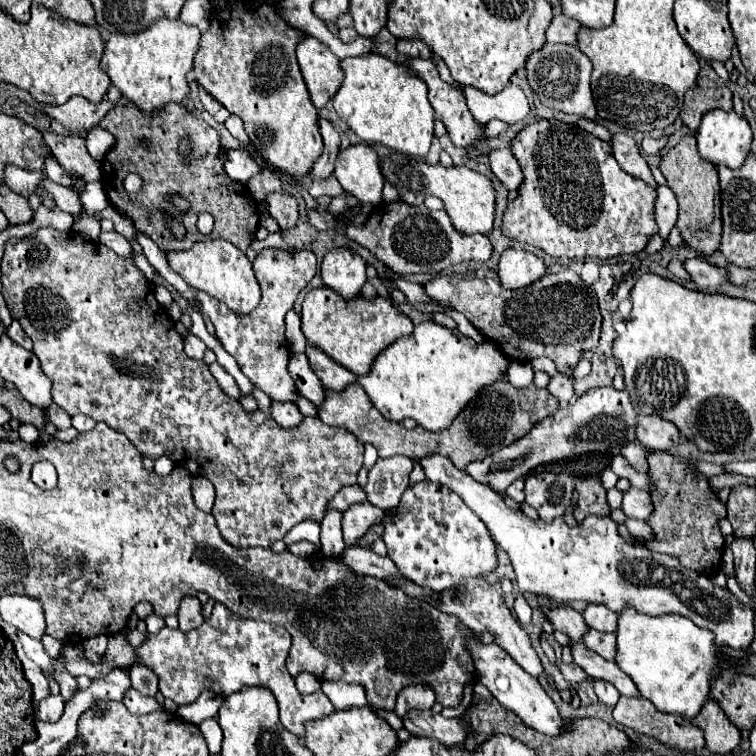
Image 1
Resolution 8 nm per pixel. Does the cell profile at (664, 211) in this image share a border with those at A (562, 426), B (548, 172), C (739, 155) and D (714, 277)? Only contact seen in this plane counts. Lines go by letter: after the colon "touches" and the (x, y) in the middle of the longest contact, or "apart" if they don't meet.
A: apart
B: touches (653, 211)
C: apart
D: apart

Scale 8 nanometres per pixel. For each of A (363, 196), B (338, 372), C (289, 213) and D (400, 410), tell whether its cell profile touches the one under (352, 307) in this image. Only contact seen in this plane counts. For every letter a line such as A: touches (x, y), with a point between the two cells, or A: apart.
A: apart
B: touches (333, 359)
C: apart
D: touches (384, 349)

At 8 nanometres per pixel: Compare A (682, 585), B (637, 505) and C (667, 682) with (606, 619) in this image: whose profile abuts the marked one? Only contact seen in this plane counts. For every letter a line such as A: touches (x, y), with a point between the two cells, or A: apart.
A: touches (605, 606)
B: apart
C: touches (617, 622)

